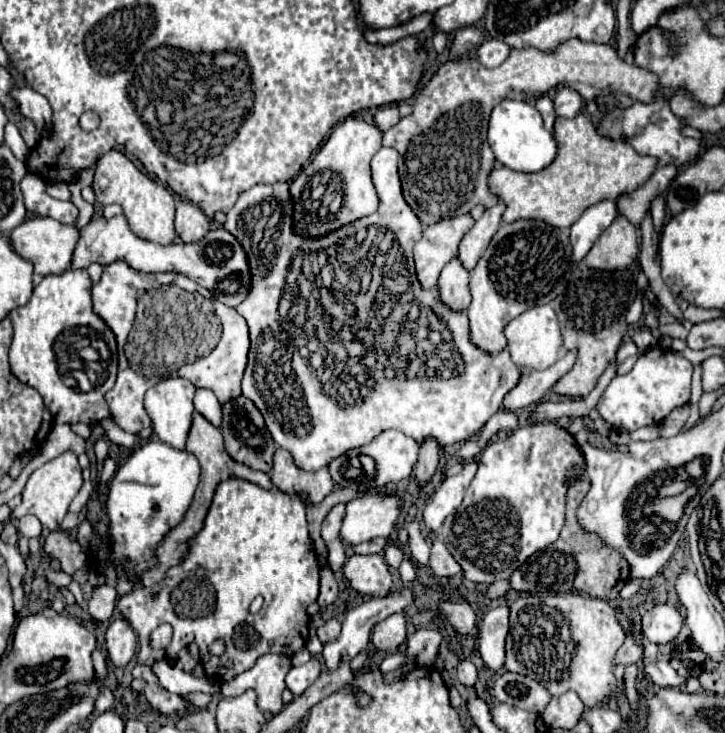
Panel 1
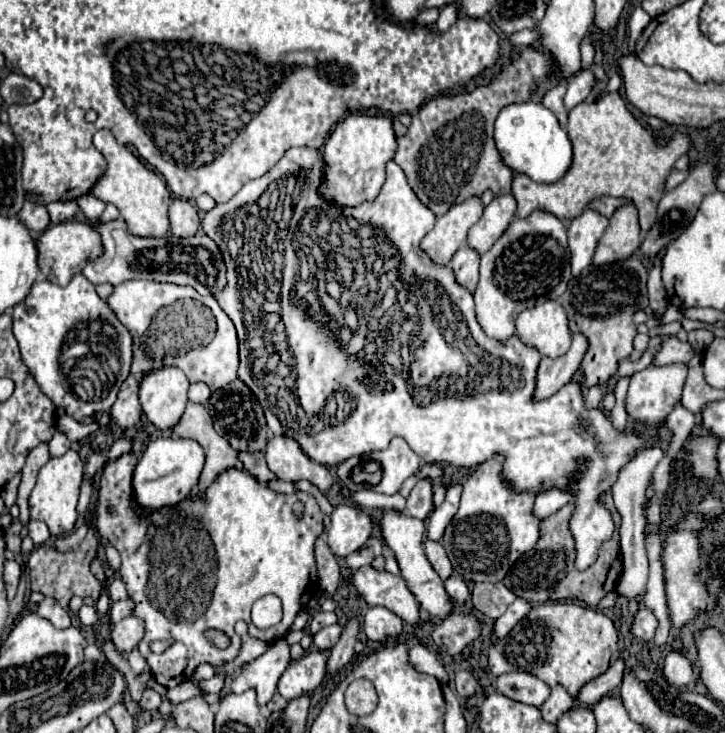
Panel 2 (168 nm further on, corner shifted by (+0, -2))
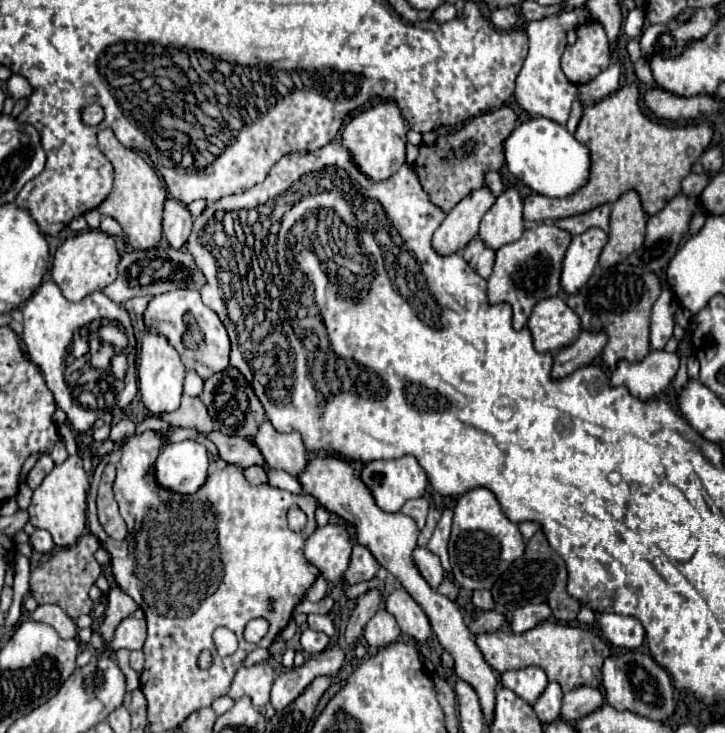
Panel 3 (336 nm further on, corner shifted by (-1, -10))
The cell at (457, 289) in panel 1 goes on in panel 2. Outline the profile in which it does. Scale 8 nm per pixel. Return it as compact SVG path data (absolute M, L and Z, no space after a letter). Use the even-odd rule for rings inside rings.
M463 245L451 259L451 269L455 273L455 279L461 287L465 287L469 293L475 291L477 279L479 279L479 255L471 247Z

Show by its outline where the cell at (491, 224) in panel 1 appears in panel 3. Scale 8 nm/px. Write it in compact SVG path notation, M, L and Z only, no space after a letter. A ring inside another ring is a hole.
M506 189L498 195L496 203L482 217L478 235L480 239L484 239L484 243L488 243L488 247L498 249L506 243L520 239L522 233L522 195L518 189Z

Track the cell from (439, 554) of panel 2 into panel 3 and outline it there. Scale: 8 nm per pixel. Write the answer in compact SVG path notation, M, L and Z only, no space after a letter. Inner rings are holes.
M418 547L412 553L412 561L414 561L416 569L420 571L420 575L426 579L426 583L432 589L438 589L438 585L444 579L444 569L440 567L440 559L436 559L436 555L432 555L428 549Z

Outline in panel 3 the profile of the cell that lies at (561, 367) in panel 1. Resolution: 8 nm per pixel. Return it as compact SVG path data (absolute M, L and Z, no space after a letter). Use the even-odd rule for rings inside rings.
M582 331L580 337L560 349L558 353L554 353L554 369L552 369L552 377L560 379L564 375L570 375L572 371L576 371L578 367L584 367L588 363L592 363L596 357L600 357L604 345L606 345L606 333L590 333L590 331Z

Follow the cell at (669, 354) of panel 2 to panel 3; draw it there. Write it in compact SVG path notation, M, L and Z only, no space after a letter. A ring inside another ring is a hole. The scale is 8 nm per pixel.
M650 351L642 361L620 361L610 381L612 387L624 385L632 397L650 399L664 391L678 371L678 355L666 351Z

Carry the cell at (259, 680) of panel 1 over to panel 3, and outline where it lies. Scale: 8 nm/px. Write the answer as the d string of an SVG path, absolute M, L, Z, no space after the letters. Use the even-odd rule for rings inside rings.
M256 663L250 667L240 665L234 675L228 697L240 699L242 695L248 695L254 707L262 707L270 701L272 683L274 683L274 671L270 665L266 663Z

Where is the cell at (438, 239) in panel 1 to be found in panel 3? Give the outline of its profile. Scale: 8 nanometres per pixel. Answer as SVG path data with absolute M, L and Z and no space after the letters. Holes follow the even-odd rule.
M488 187L474 189L466 195L436 229L432 245L440 255L450 255L452 251L462 251L476 235L484 213L494 205L496 197Z

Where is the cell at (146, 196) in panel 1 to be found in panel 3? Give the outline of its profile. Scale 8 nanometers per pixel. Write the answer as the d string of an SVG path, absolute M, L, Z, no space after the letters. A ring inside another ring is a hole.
M112 129L98 131L98 147L100 151L110 159L114 167L114 189L108 195L108 199L98 207L100 215L108 215L120 223L120 227L130 237L130 247L134 251L146 251L160 243L162 237L162 205L166 199L166 187L164 181L156 175L152 165L144 161L138 153L124 147L116 137Z

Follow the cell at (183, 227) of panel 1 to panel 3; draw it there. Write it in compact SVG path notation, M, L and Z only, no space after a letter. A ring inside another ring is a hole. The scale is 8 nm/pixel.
M166 199L164 203L164 237L172 249L180 249L192 231L192 215L184 203Z

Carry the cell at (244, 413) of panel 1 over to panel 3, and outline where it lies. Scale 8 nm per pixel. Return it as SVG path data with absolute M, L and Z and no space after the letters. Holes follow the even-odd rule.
M228 367L228 369L208 377L204 381L204 391L200 393L200 399L208 407L208 413L220 431L224 431L226 435L230 435L230 433L248 435L248 439L254 441L258 427L264 421L264 407L262 407L260 399L256 397L254 389L250 387L250 383L244 379L244 375L236 367Z

